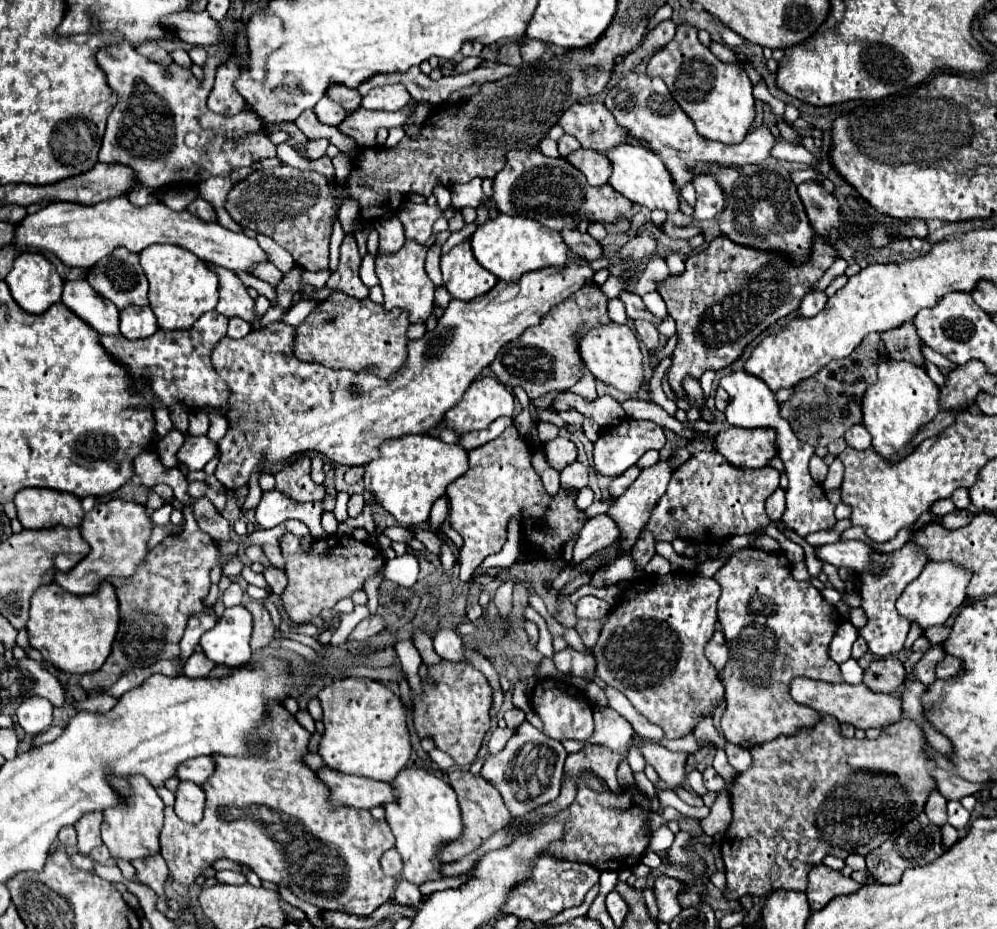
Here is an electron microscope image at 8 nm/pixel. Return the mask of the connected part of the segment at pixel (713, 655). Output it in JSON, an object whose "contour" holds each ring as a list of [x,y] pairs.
{"contour":[[[716,631],[714,637],[706,645],[706,657],[708,657],[708,661],[714,665],[714,669],[718,673],[722,673],[722,669],[724,669],[724,665],[728,661],[728,647],[724,643],[726,641],[722,637],[722,631]]]}

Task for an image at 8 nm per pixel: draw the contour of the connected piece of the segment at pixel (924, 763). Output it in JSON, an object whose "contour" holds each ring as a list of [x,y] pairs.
{"contour":[[[820,715],[820,721],[814,725],[814,727],[804,727],[804,729],[798,729],[798,733],[794,735],[782,735],[782,737],[776,737],[772,741],[766,741],[766,743],[760,743],[760,745],[754,745],[750,749],[752,753],[752,767],[738,773],[738,777],[732,781],[730,785],[730,803],[732,803],[732,823],[728,827],[728,831],[724,833],[724,839],[722,839],[722,861],[724,861],[724,873],[726,873],[726,891],[724,891],[724,897],[728,901],[736,901],[740,899],[742,895],[756,895],[756,897],[764,897],[768,895],[770,891],[774,889],[794,889],[794,891],[806,891],[806,877],[812,869],[812,865],[818,865],[826,855],[834,855],[834,857],[842,857],[846,859],[848,855],[852,853],[858,853],[858,855],[868,855],[870,851],[876,849],[878,843],[882,843],[882,837],[888,835],[888,833],[894,833],[898,829],[902,829],[908,821],[912,821],[914,817],[918,817],[922,811],[924,811],[924,803],[926,803],[926,797],[930,795],[932,789],[936,789],[936,783],[934,779],[930,777],[930,769],[934,769],[934,761],[928,759],[922,751],[924,743],[926,743],[926,737],[924,733],[920,731],[920,727],[910,721],[910,719],[900,719],[896,723],[890,723],[886,729],[882,729],[880,737],[878,739],[846,739],[840,735],[838,731],[838,721],[834,721],[834,717],[826,717],[826,715]]]}

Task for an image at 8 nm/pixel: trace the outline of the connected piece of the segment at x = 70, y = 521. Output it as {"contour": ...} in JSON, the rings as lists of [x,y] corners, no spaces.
{"contour":[[[22,489],[14,497],[14,505],[24,529],[50,529],[54,525],[78,527],[84,517],[78,497],[50,489]]]}

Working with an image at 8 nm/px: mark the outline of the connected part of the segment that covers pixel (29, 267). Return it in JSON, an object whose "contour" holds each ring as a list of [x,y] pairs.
{"contour":[[[22,253],[4,279],[22,311],[40,315],[62,297],[62,279],[52,263],[38,253]]]}

